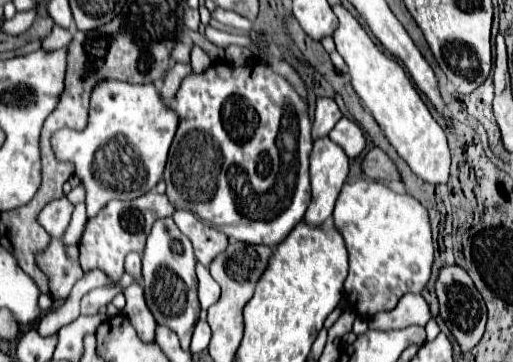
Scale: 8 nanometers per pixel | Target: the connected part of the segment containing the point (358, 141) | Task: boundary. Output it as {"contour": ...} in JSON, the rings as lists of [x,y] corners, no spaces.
{"contour":[[[342,118],[332,132],[328,134],[334,142],[340,142],[340,146],[346,150],[348,158],[358,158],[362,154],[362,150],[366,148],[366,136],[362,132],[362,128],[358,126],[358,122],[354,122],[352,118]]]}

